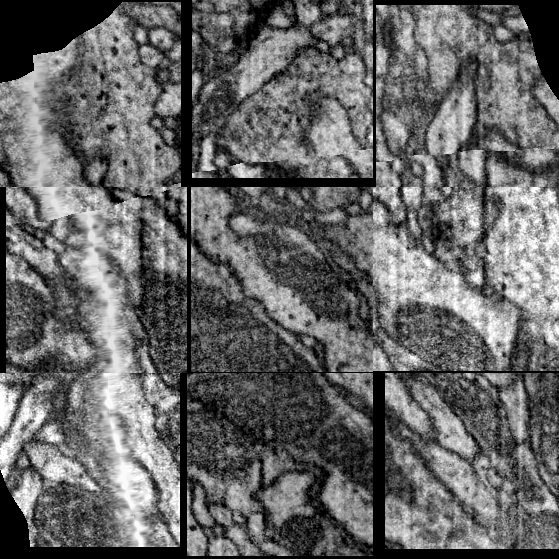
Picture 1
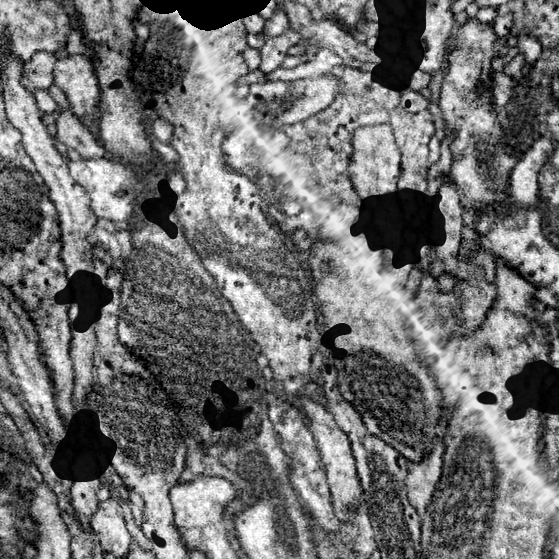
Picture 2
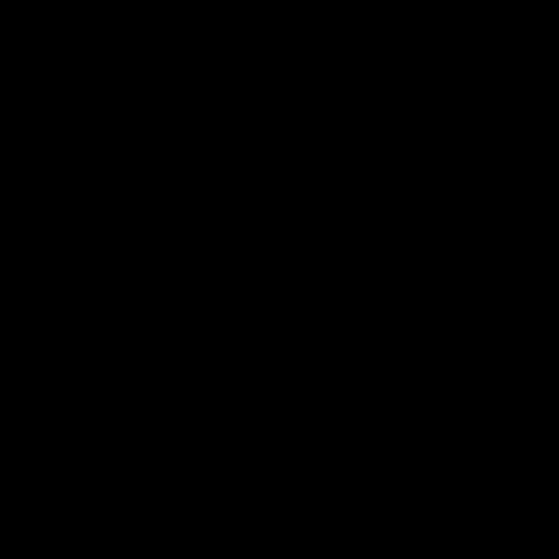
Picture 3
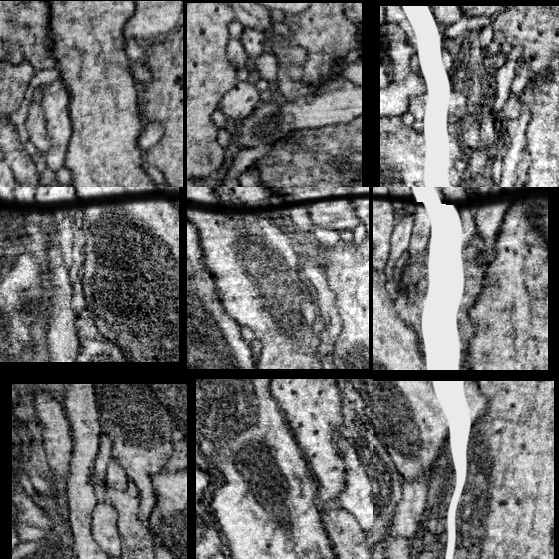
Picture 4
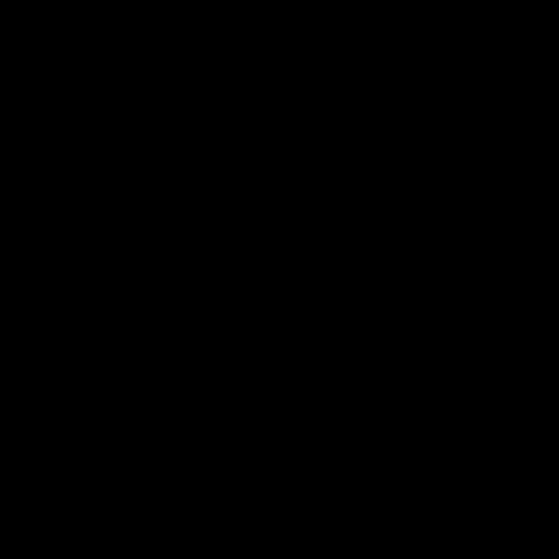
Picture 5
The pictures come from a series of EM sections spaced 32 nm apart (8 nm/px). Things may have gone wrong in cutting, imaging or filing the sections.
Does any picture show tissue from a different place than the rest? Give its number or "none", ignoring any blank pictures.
none

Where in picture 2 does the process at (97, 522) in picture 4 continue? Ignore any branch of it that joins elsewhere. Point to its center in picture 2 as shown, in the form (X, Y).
(110, 525)

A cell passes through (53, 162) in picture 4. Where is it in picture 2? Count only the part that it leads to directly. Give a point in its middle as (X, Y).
(76, 76)

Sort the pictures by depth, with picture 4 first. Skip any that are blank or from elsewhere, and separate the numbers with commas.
4, 1, 2

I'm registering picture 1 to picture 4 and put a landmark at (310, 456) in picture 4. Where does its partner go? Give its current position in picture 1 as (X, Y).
(399, 414)

